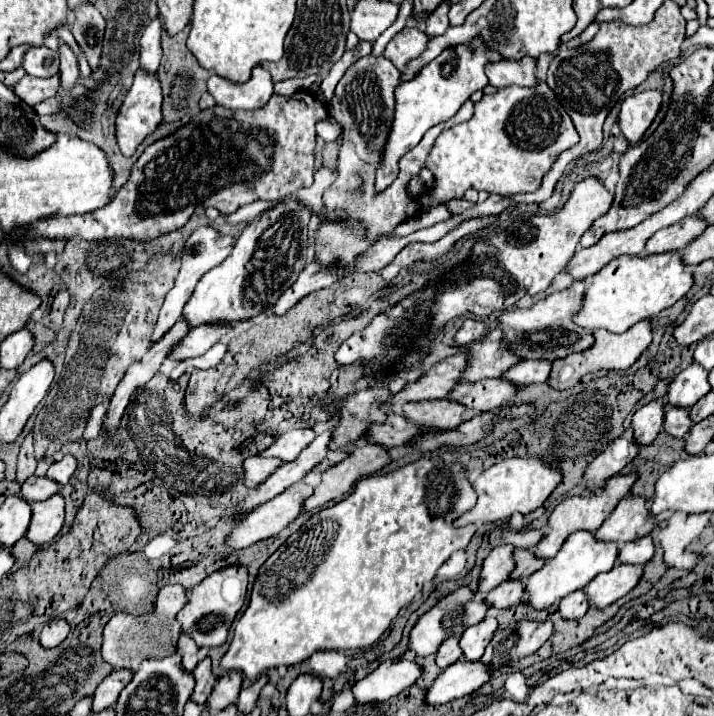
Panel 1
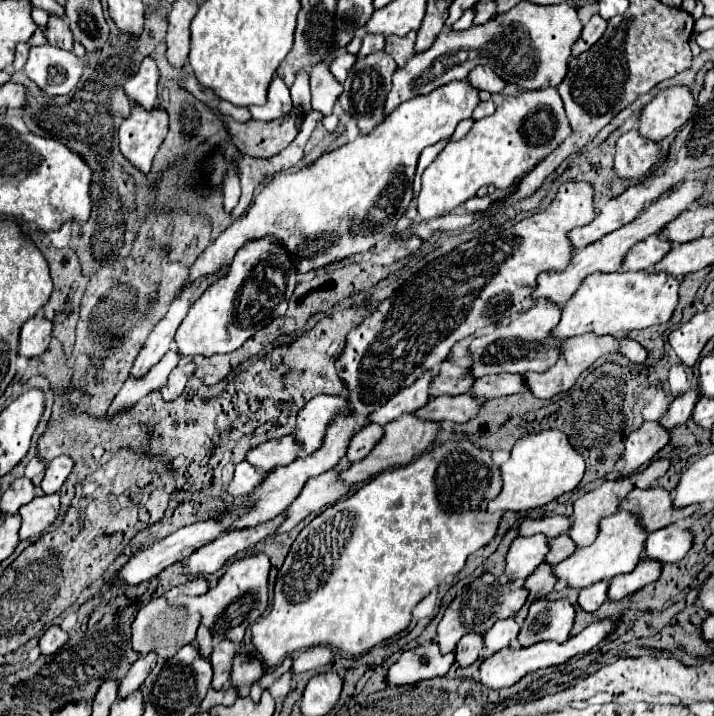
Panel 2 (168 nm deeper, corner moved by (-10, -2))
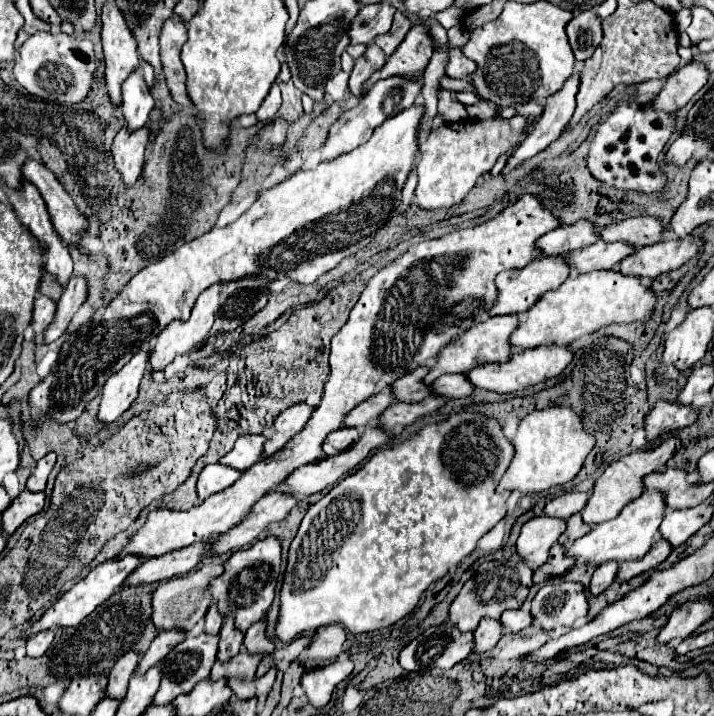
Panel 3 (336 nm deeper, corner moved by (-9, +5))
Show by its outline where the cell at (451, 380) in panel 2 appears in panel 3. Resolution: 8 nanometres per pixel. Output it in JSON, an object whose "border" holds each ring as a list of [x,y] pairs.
{"border":[[[416,368],[414,372],[408,372],[406,376],[398,378],[394,386],[390,386],[398,402],[418,402],[428,396],[426,384],[422,382],[424,372],[426,368]]]}

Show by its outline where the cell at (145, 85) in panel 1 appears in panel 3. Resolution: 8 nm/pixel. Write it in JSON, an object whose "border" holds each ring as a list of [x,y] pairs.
{"border":[[[122,128],[114,142],[112,142],[112,158],[116,164],[116,170],[122,176],[122,182],[126,186],[132,186],[142,172],[144,166],[144,152],[146,146],[150,142],[150,130],[148,128],[140,128],[136,132],[128,132],[126,128]]]}

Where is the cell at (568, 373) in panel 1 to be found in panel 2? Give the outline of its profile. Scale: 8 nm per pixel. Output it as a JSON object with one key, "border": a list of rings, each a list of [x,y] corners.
{"border":[[[585,333],[585,335],[571,337],[571,339],[563,341],[563,345],[561,345],[561,357],[559,357],[559,361],[551,369],[547,369],[543,373],[527,373],[525,375],[525,381],[529,385],[529,391],[533,391],[533,395],[535,397],[541,397],[541,399],[551,399],[551,397],[563,393],[563,391],[569,391],[575,385],[577,377],[585,369],[589,369],[599,357],[609,355],[609,353],[623,355],[631,363],[643,363],[647,359],[647,349],[639,341],[635,341],[635,339],[629,339],[629,337],[613,337],[613,335],[603,335],[601,337],[601,335]]]}

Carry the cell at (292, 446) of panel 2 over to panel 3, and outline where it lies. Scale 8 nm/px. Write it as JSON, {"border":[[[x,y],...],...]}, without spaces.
{"border":[[[244,434],[236,440],[234,448],[220,458],[220,464],[226,464],[230,468],[250,468],[252,464],[256,464],[260,460],[260,454],[262,454],[262,444],[264,444],[264,436],[260,434]]]}

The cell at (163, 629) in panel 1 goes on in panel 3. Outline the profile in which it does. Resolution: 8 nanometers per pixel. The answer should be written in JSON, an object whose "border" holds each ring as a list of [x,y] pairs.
{"border":[[[208,564],[208,566],[202,566],[200,570],[194,570],[194,572],[188,572],[186,576],[176,576],[176,578],[170,578],[166,582],[162,582],[156,592],[154,592],[154,598],[152,598],[152,622],[158,630],[172,630],[172,628],[184,628],[184,630],[192,630],[192,626],[206,614],[208,606],[212,604],[212,596],[210,596],[210,582],[220,576],[224,572],[224,566],[222,564]]]}

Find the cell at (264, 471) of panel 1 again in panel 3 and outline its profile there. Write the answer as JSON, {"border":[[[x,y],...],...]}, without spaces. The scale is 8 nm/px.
{"border":[[[208,464],[202,468],[198,482],[196,482],[196,492],[198,492],[198,500],[204,500],[228,486],[232,486],[238,478],[242,476],[240,470],[222,466],[222,464]]]}

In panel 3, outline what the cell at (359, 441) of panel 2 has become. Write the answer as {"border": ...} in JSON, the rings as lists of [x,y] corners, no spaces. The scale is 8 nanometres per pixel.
{"border":[[[338,428],[334,432],[330,432],[330,436],[326,436],[326,440],[322,442],[322,452],[326,456],[334,456],[344,452],[346,448],[350,448],[356,440],[358,440],[358,430],[356,428]]]}

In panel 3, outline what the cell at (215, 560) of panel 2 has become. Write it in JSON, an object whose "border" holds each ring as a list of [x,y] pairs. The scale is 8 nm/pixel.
{"border":[[[198,542],[198,544],[192,544],[190,548],[182,548],[178,552],[168,552],[166,556],[144,560],[124,580],[122,586],[142,586],[142,584],[152,584],[152,582],[164,582],[174,576],[186,574],[202,560],[204,548],[206,548],[206,544]]]}

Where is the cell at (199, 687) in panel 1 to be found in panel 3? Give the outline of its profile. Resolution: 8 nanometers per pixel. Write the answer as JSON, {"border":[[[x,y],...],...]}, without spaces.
{"border":[[[224,620],[224,626],[220,630],[220,650],[218,650],[218,660],[230,660],[234,652],[240,650],[244,640],[244,632],[238,632],[234,628],[234,620]]]}

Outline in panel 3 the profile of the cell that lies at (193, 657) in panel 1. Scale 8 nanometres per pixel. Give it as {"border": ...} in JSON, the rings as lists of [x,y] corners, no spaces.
{"border":[[[212,604],[204,616],[204,630],[208,634],[218,634],[220,632],[220,626],[224,622],[224,616],[218,612],[218,606]]]}

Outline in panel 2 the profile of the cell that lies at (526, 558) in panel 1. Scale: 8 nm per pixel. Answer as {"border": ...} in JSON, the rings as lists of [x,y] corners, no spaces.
{"border":[[[567,533],[559,535],[555,539],[549,539],[549,543],[551,543],[551,551],[547,553],[545,563],[551,565],[551,567],[555,567],[557,563],[561,563],[563,559],[567,559],[575,551],[575,543],[569,539]]]}

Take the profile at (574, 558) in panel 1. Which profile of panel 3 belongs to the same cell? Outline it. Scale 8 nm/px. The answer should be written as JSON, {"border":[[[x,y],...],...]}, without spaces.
{"border":[[[644,490],[642,496],[626,504],[614,520],[606,520],[594,526],[592,532],[588,532],[586,536],[578,538],[570,546],[568,554],[574,556],[576,560],[592,560],[592,566],[598,566],[608,560],[616,560],[616,562],[640,560],[650,550],[664,512],[666,512],[666,494],[658,490]]]}

